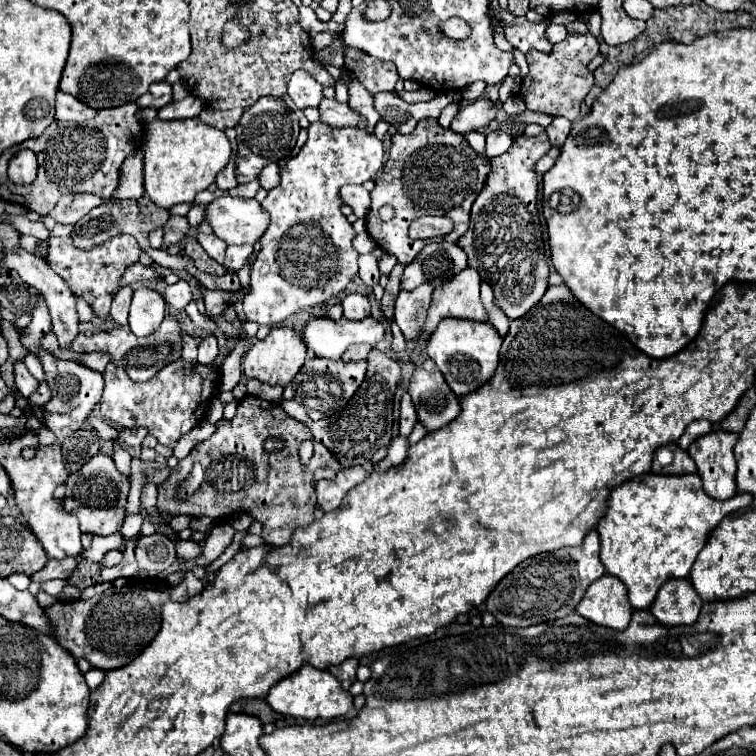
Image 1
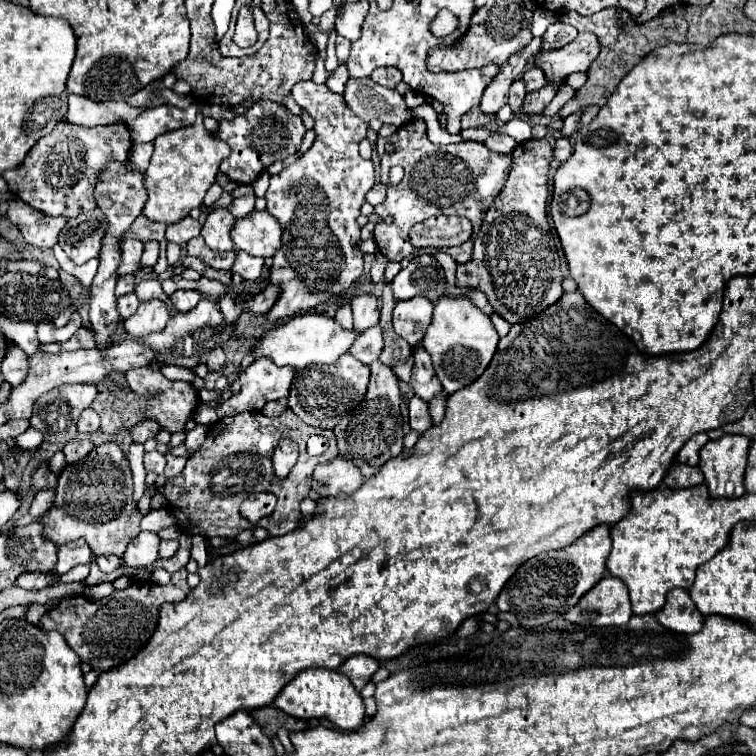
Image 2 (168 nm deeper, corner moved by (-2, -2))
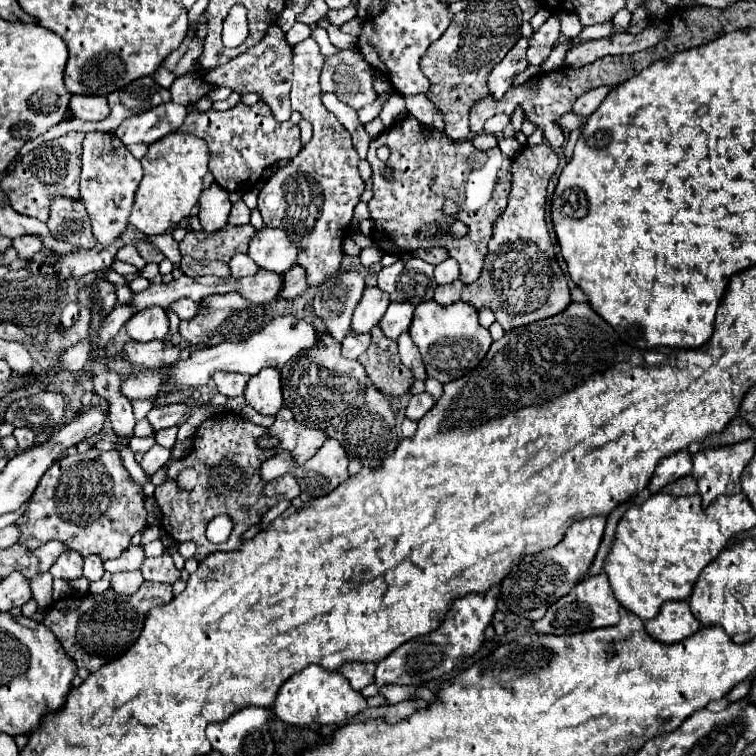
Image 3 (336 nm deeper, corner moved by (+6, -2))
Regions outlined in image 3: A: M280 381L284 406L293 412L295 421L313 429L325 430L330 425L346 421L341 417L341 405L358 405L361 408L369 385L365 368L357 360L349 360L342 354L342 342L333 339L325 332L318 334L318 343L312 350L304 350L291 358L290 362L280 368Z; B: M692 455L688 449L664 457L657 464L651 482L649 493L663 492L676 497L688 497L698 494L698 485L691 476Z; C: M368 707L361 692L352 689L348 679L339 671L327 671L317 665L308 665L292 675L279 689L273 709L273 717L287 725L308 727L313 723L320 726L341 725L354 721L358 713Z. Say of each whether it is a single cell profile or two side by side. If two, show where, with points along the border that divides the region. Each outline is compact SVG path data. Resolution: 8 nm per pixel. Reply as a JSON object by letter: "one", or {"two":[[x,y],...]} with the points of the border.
{"A":"one","B":{"two":[[690,475],[686,474],[667,483],[661,489],[662,491]]},"C":"one"}

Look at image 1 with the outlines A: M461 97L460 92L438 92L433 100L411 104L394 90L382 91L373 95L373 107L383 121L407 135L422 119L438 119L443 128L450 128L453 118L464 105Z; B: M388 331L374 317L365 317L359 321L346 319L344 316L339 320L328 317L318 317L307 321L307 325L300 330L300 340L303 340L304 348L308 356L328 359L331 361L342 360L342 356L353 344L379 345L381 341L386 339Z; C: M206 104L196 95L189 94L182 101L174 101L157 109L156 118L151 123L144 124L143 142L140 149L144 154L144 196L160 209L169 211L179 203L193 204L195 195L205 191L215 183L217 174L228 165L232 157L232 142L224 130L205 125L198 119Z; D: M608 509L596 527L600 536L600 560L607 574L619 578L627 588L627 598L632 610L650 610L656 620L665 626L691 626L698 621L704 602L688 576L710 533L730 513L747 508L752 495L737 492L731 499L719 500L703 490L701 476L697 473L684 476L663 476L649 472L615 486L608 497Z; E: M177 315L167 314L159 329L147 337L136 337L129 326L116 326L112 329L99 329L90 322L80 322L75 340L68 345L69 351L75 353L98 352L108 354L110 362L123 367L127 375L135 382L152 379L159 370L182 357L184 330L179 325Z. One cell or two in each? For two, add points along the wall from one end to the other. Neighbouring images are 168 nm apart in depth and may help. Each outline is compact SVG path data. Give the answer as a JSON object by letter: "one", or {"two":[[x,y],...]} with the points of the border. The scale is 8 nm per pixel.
{"A":{"two":[[461,100],[451,101],[440,112],[438,118]]},"B":"one","C":{"two":[[156,118],[162,120],[197,118]]},"D":{"two":[[687,578],[669,579],[657,591],[649,608]]},"E":"one"}

